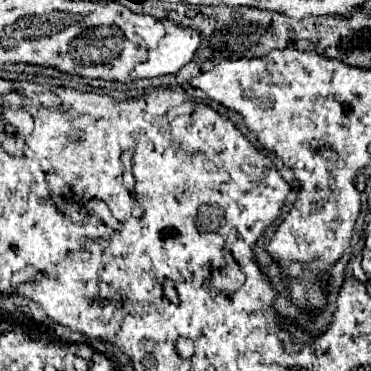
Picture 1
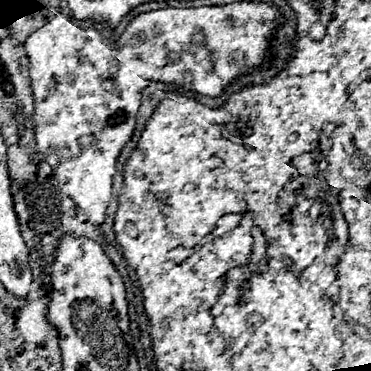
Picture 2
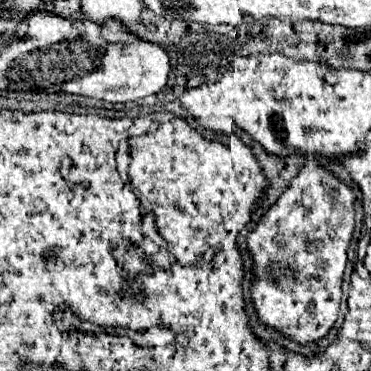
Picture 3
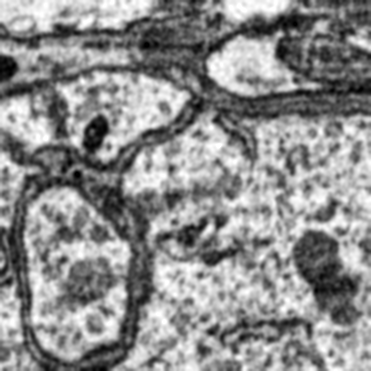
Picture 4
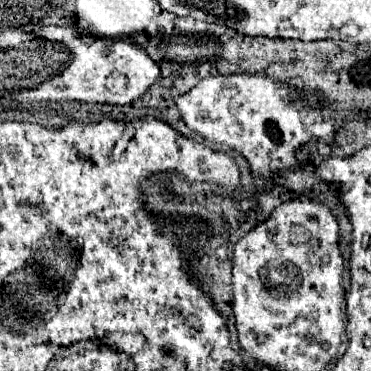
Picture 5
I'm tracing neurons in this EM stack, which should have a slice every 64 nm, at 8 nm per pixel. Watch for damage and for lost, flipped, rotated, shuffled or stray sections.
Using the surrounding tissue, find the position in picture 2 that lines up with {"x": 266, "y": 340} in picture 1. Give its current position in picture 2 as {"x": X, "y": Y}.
{"x": 297, "y": 55}

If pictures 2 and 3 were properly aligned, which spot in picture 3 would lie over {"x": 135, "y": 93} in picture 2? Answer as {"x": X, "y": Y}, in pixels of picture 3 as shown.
{"x": 296, "y": 155}

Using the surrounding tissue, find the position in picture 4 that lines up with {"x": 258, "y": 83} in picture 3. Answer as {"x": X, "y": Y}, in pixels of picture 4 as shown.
{"x": 113, "y": 91}

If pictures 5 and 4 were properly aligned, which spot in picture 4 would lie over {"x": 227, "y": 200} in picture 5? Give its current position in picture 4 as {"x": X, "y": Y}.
{"x": 143, "y": 200}

